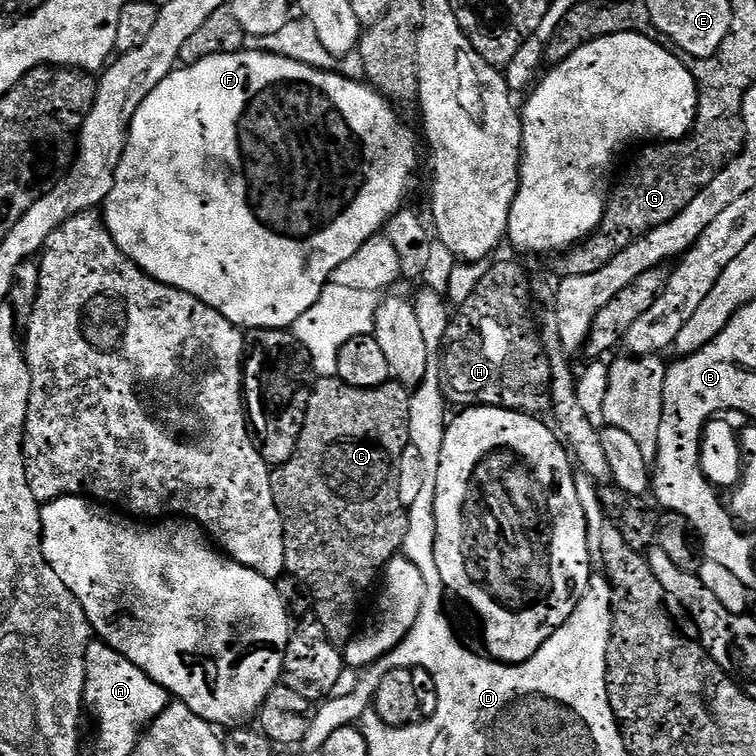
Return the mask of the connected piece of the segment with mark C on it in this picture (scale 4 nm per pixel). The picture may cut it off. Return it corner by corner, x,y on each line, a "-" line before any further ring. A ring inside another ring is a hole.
320,378
312,385
310,402
306,410
306,418
302,426
302,434
298,438
298,446
290,458
290,462
273,467
272,489
274,502
278,506
278,514
284,527
284,567
287,575
298,578
308,590
311,607
314,609
314,619
320,623
326,638
331,644
343,646
351,642
358,628
356,615
360,612
360,603
368,591
377,587
382,573
395,556
401,555
408,529
408,509
402,506
402,498
398,498
398,466
402,462
402,450
409,444
410,434
410,404
409,389
399,382
389,382
377,388
355,388
344,384
339,378

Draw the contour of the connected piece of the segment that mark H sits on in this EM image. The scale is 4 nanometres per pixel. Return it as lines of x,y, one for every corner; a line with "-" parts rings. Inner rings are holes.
508,260
505,264
493,263
489,272
481,282
478,283
477,289
474,290
472,297
466,299
464,305
455,309
454,315
449,322
449,328
446,330
443,352
441,354
441,390
449,405
460,404
456,406
491,406
494,408
509,408
512,412
523,412
525,414
544,414
552,407
552,371
548,354
544,350
544,341
541,333
538,331
538,324
532,321
532,300
534,304
534,292
532,296
532,284
528,281
528,272
520,264

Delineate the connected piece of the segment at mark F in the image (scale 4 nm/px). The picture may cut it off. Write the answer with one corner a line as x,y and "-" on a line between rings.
241,50
230,54
214,54
210,58
202,58
202,62
194,62
193,64
173,68
172,73
166,78
162,78
162,82
158,82
158,86
154,86
154,90
150,90
150,94
146,94
142,106
138,106
138,110
132,119
132,124
128,128
128,144
125,146
122,158
118,162
116,181
102,205
104,225
110,230
118,250
122,250
122,254
126,254
126,258
133,260
150,278
198,298
206,306
218,310
231,324
235,324
241,330
259,330
261,328
291,329
292,324
298,322
298,318
302,318
302,314
306,314
306,310
310,310
310,306
314,306
314,302
318,302
322,290
331,281
332,272
338,270
338,266
342,266
342,262
346,262
346,258
351,258
353,254
357,253
358,248
364,242
377,235
387,225
391,217
405,207
403,206
404,195
408,192
408,183
411,182
412,171
416,168
416,140
412,137
411,130
406,125
400,124
399,118
396,117
397,109
367,83
361,82
359,84
358,81
351,80
348,76
339,76
338,73
339,71
336,70
306,66
302,62
294,62
290,58
282,58
274,54
253,52
251,50

